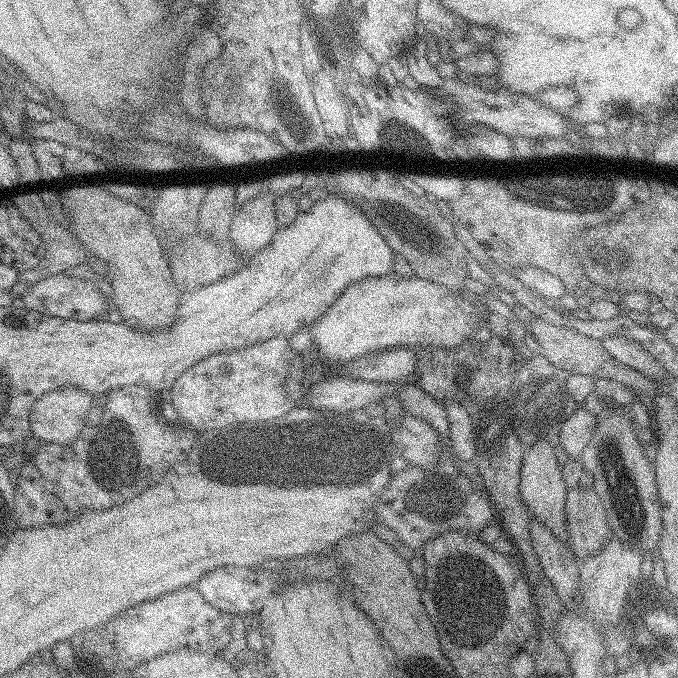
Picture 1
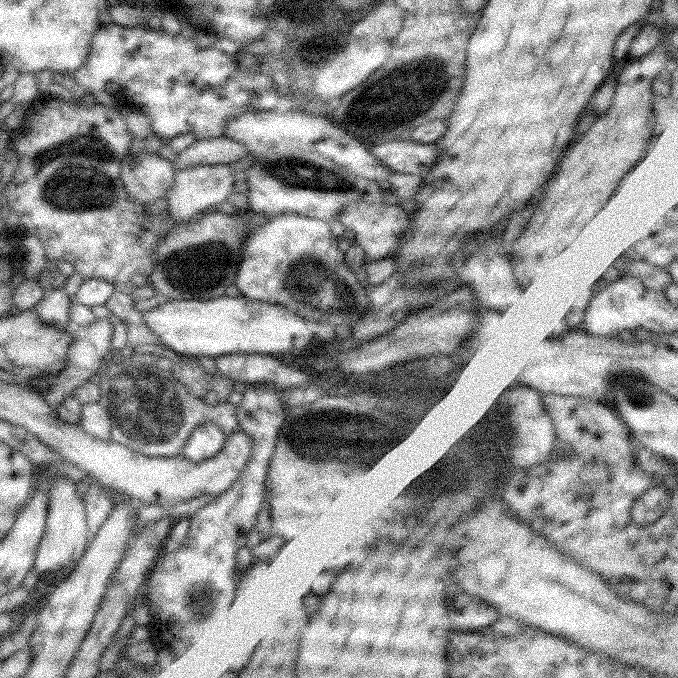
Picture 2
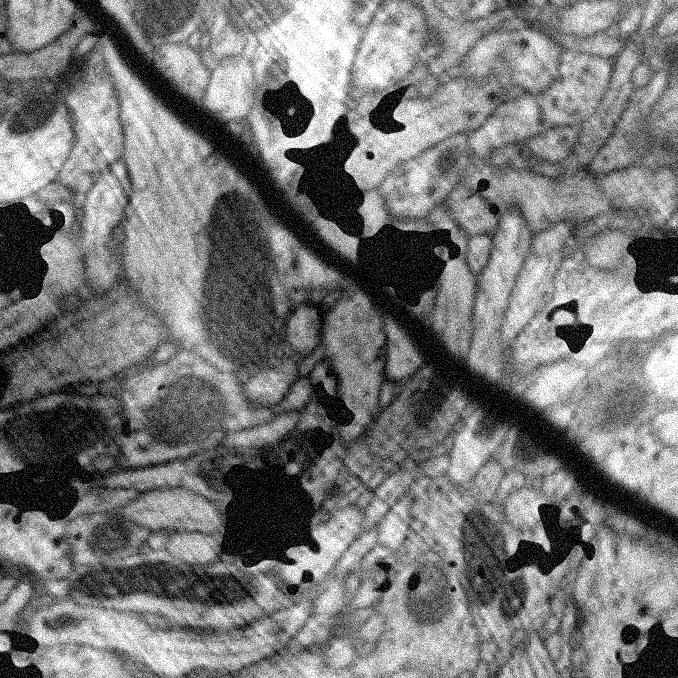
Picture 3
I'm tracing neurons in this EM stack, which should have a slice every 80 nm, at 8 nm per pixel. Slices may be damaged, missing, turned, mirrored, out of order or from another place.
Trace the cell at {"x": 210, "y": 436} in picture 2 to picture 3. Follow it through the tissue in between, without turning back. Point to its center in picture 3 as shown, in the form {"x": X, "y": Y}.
{"x": 276, "y": 430}

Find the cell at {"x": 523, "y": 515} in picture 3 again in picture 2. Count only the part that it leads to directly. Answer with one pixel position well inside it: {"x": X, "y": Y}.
{"x": 146, "y": 175}

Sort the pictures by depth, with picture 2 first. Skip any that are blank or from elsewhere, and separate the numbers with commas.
2, 1, 3

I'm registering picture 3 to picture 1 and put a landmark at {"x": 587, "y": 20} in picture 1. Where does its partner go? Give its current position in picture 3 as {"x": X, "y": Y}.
{"x": 653, "y": 608}

